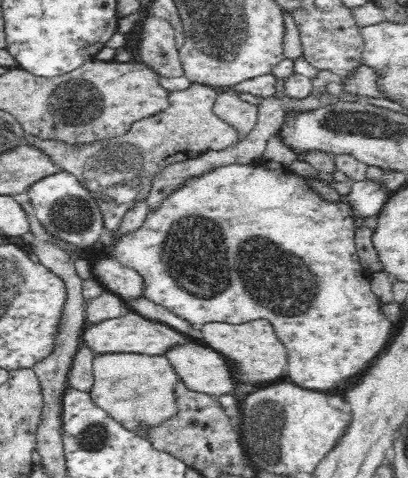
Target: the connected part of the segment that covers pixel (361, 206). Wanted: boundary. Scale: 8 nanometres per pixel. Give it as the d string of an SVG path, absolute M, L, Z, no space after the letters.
M363 179L349 183L351 191L339 196L339 200L350 208L350 214L362 218L362 216L377 215L386 204L390 194L384 193L379 184Z

